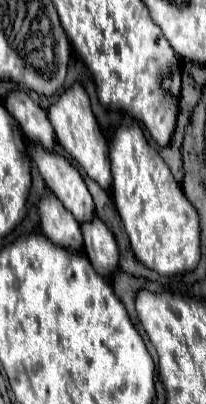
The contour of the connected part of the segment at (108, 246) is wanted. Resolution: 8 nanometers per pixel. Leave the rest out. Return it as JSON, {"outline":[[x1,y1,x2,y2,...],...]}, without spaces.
{"outline":[[94,218,92,222,82,224,84,234,84,252,90,258,92,266,100,276,110,276,118,268,118,246,112,232]]}

